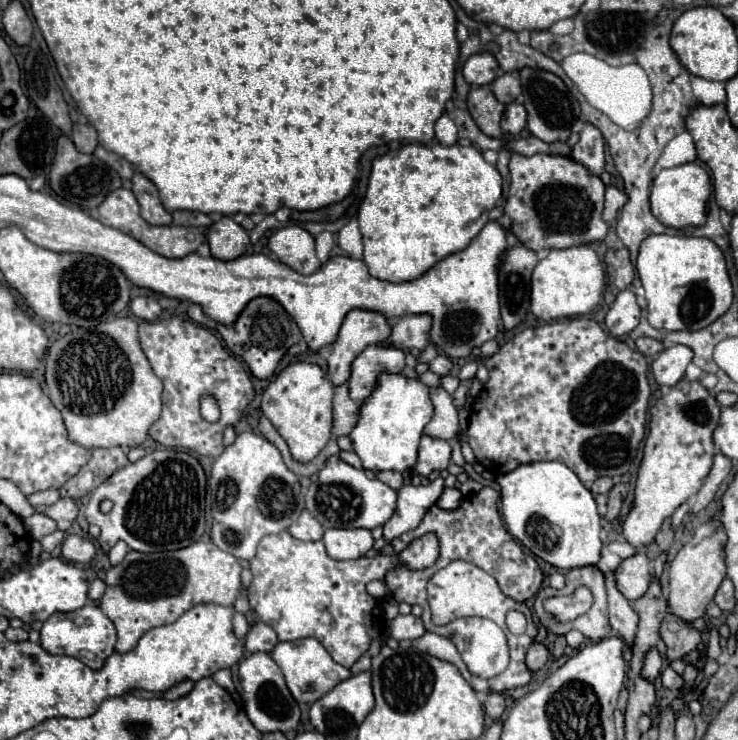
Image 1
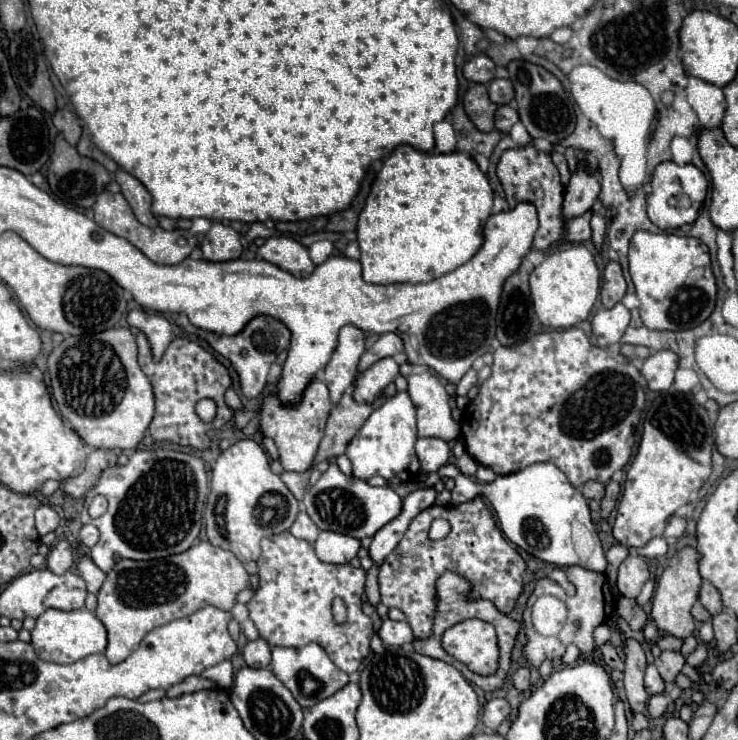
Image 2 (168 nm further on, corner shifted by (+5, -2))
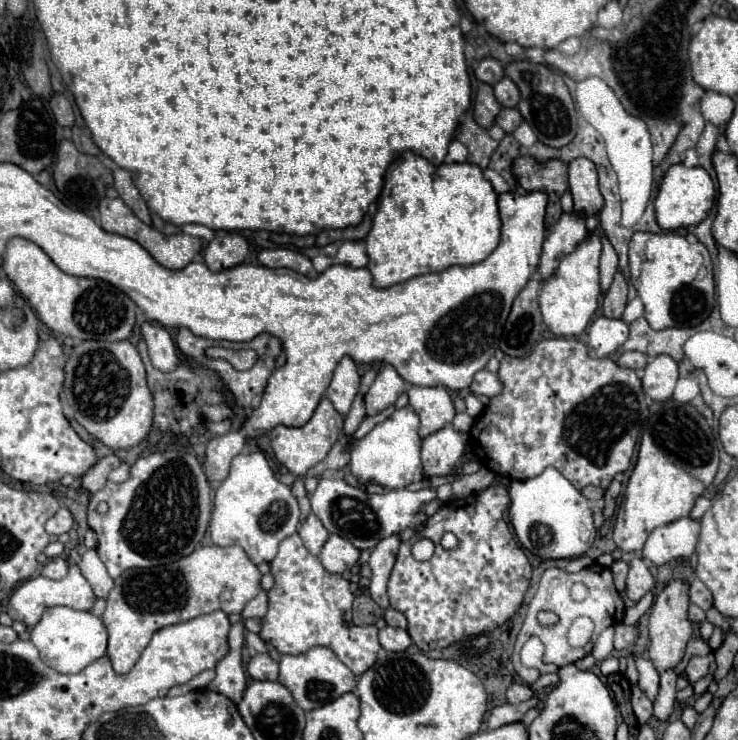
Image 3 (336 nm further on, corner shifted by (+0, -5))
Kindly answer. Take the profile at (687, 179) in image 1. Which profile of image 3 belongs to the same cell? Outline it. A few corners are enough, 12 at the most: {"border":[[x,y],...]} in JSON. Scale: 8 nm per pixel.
{"border":[[670,166],[654,200],[658,226],[700,224],[714,182],[702,166]]}

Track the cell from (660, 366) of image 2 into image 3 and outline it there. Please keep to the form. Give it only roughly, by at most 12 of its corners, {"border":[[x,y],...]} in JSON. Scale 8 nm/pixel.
{"border":[[662,354],[646,364],[642,388],[652,400],[668,400],[678,364]]}

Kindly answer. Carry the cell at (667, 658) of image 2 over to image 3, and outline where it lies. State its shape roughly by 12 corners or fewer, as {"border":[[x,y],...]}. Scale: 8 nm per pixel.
{"border":[[674,670],[660,674],[654,716],[668,720],[676,702]]}

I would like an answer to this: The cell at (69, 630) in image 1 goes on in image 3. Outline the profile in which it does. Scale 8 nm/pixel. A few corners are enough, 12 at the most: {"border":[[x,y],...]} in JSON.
{"border":[[46,608],[30,632],[42,662],[76,674],[106,654],[98,616]]}

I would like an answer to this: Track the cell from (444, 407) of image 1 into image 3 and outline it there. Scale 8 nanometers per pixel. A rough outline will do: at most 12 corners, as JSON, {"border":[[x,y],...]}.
{"border":[[410,386],[420,438],[450,424],[452,396],[442,386]]}

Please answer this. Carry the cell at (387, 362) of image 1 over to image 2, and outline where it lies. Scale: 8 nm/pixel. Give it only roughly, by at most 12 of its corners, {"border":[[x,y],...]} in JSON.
{"border":[[393,357],[357,375],[353,399],[373,403],[397,377]]}

